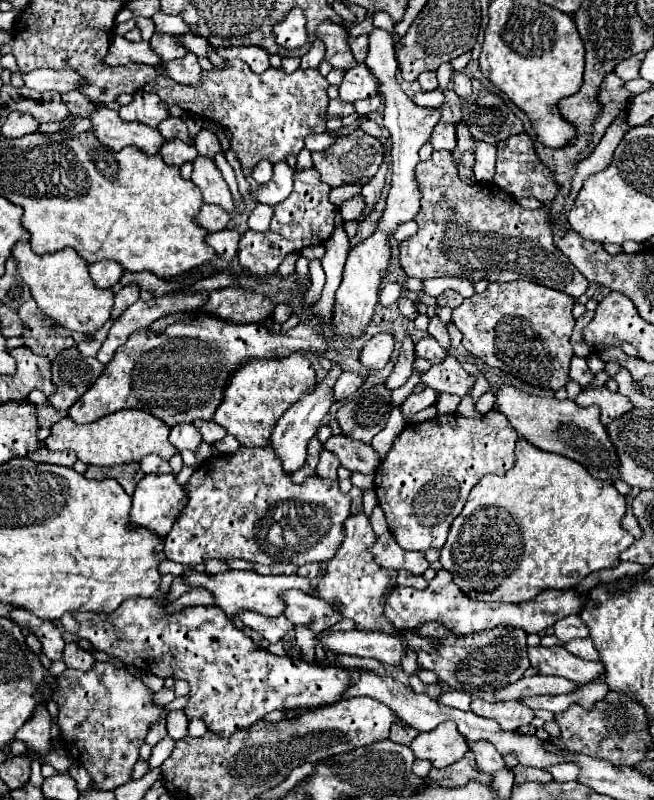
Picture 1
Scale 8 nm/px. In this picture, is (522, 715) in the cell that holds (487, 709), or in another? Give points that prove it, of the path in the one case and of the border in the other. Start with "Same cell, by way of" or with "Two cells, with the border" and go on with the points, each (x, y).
Same cell, by way of (524, 713)

